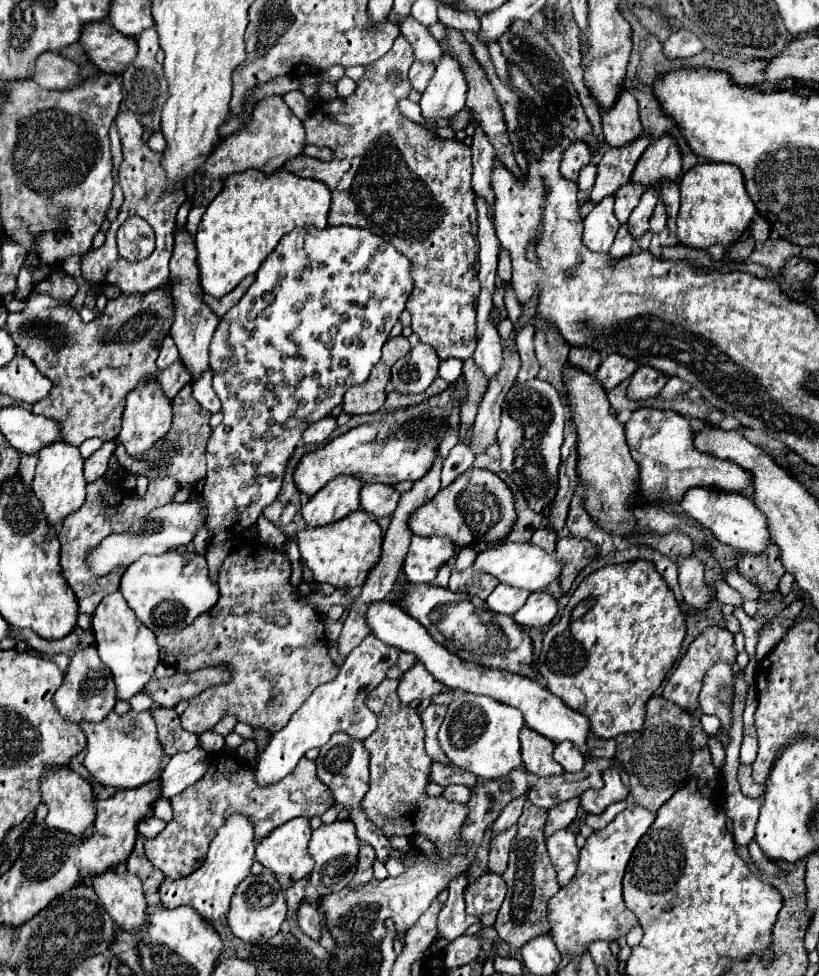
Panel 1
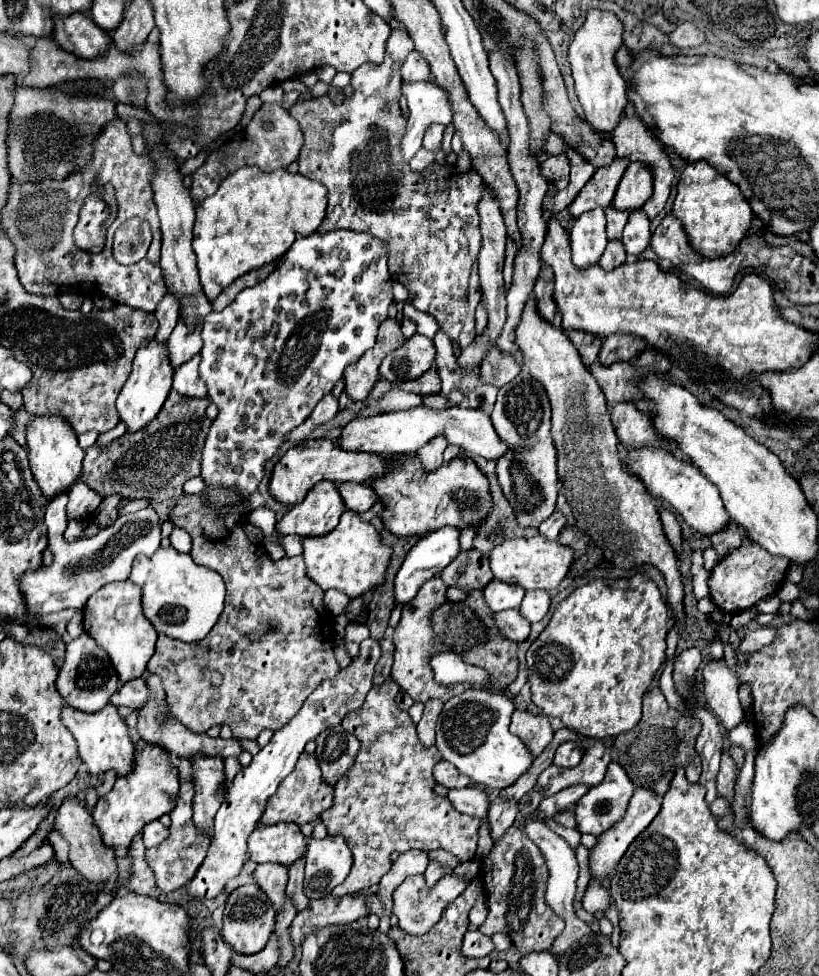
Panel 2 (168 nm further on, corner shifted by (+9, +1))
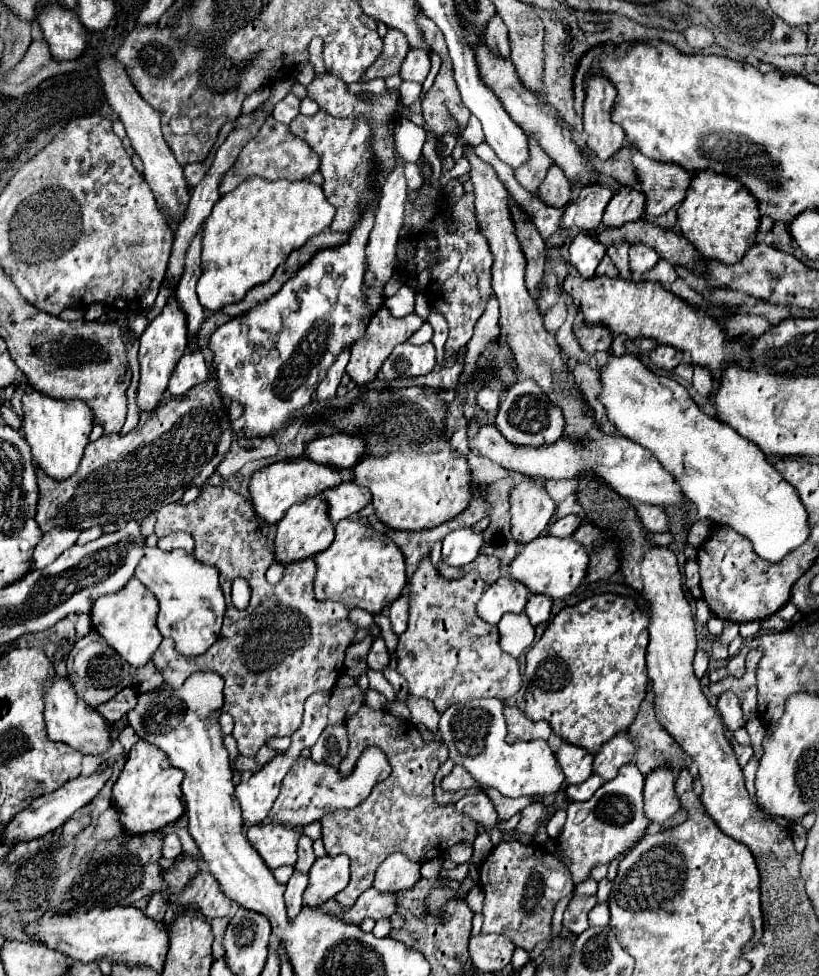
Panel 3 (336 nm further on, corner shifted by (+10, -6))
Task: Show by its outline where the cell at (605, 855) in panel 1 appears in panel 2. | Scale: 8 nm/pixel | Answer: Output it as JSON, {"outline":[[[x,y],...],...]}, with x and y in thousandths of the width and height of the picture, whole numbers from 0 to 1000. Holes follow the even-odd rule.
{"outline":[[[777,807],[777,811],[774,811],[774,816],[772,816],[772,820],[769,820],[769,828],[767,828],[762,840],[755,842],[745,852],[737,852],[737,855],[730,859],[728,869],[720,871],[720,893],[723,893],[723,898],[728,898],[728,900],[735,904],[742,895],[747,895],[747,889],[750,889],[750,887],[755,885],[755,881],[762,877],[762,873],[767,871],[767,867],[774,863],[774,859],[777,859],[784,850],[789,850],[789,848],[794,846],[794,842],[803,836],[806,824],[808,824],[808,820],[806,820],[806,816],[803,816],[799,809],[794,809],[794,807]]]}

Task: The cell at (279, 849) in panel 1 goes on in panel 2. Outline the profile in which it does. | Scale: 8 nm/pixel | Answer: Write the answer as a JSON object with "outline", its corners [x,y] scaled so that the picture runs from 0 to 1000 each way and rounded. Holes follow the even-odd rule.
{"outline":[[[342,842],[335,846],[313,846],[303,859],[305,879],[317,883],[339,883],[354,887],[364,877],[374,875],[374,859],[364,844]]]}

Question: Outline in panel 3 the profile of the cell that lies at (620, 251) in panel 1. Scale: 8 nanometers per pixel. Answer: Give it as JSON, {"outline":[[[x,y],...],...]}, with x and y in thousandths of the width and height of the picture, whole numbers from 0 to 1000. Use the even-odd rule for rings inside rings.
{"outline":[[[739,261],[736,267],[731,269],[729,282],[741,282],[741,284],[753,284],[753,282],[756,282],[756,278],[753,278],[753,274],[748,272],[748,267],[744,265],[744,261]]]}

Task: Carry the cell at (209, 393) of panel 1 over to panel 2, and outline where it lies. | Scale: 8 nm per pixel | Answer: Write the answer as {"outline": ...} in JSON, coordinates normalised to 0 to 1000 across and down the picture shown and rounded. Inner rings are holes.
{"outline":[[[237,365],[234,369],[230,369],[227,373],[220,373],[215,377],[210,398],[217,404],[232,406],[232,408],[247,408],[247,406],[252,406],[252,393],[242,385],[242,373],[244,373],[244,365]]]}

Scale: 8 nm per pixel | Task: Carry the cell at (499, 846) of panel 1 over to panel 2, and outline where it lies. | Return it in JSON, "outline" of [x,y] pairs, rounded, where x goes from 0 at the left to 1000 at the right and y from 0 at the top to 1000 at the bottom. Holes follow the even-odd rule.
{"outline":[[[608,816],[598,824],[596,840],[598,840],[598,857],[601,857],[601,861],[608,861],[608,857],[613,857],[628,844],[630,834],[632,834],[630,826],[632,826],[630,820],[615,820],[613,816]]]}

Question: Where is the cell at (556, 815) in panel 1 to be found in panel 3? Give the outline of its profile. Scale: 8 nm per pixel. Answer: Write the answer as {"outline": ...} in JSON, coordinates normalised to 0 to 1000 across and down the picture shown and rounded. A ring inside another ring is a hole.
{"outline":[[[722,794],[714,802],[707,802],[707,804],[695,804],[690,808],[695,821],[717,821],[731,806],[736,804],[736,800],[729,796],[729,794]]]}

